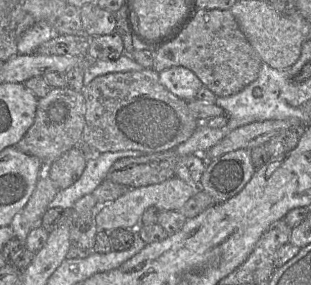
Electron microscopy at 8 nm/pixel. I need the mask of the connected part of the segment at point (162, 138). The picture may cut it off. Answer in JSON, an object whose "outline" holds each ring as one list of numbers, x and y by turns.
{"outline":[[153,69,98,76,83,87,82,94,85,100,82,144,98,153,133,150,146,155,165,152,188,140,199,124,188,102,168,91]]}

